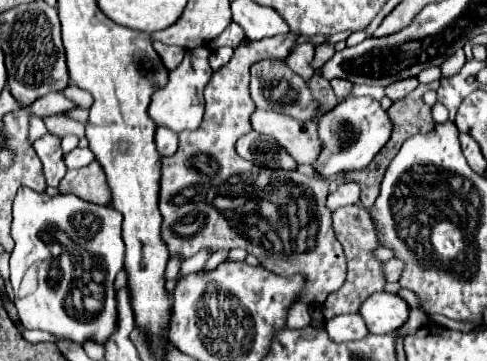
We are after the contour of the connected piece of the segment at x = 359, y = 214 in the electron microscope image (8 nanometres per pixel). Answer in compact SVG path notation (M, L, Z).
M357 205L339 207L333 213L333 229L335 229L335 235L345 249L349 273L347 273L347 281L343 283L343 287L337 289L335 293L331 293L327 297L327 301L323 303L325 319L331 319L331 317L341 315L341 313L357 313L361 303L369 295L383 291L383 285L385 285L383 275L381 275L381 261L373 259L373 255L371 255L371 249L375 249L379 243L375 241L375 227L371 225L371 217L369 217L367 209L361 209Z

